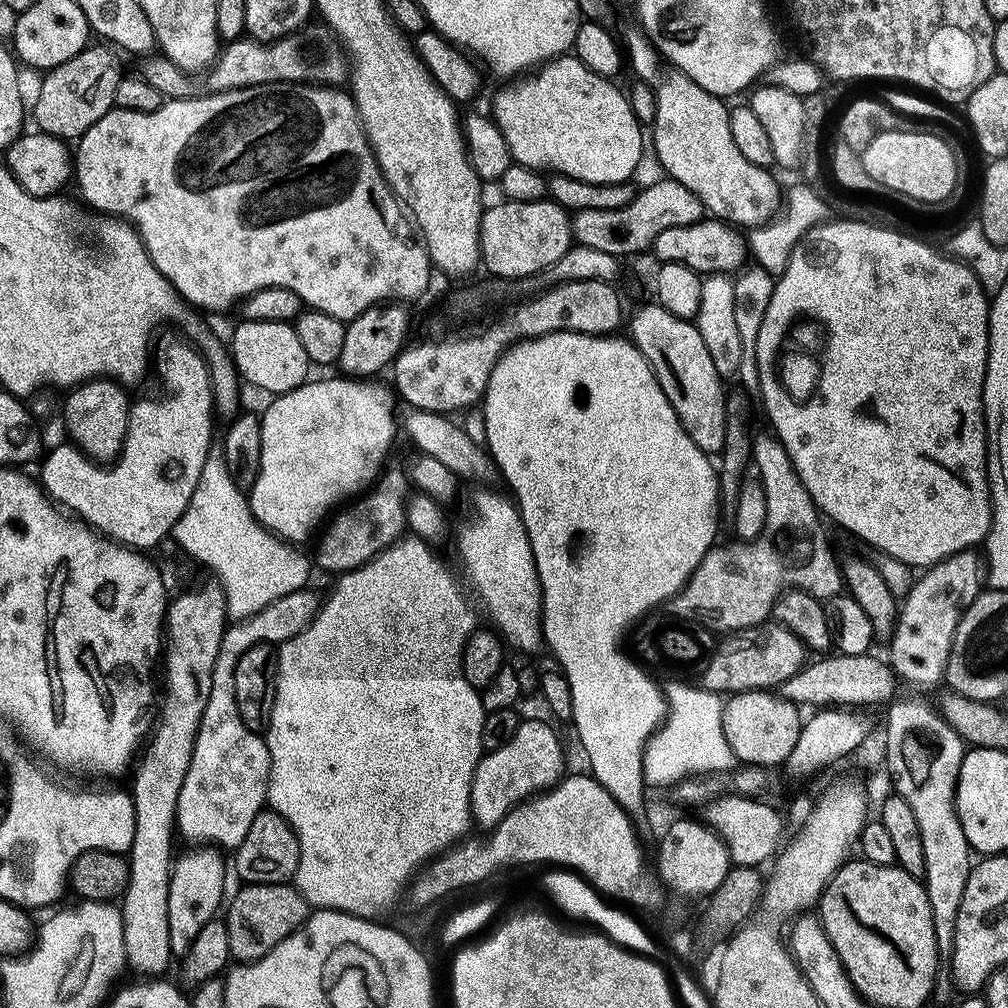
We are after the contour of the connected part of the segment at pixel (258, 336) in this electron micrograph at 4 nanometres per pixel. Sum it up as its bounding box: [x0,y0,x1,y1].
[230,320,310,394]

